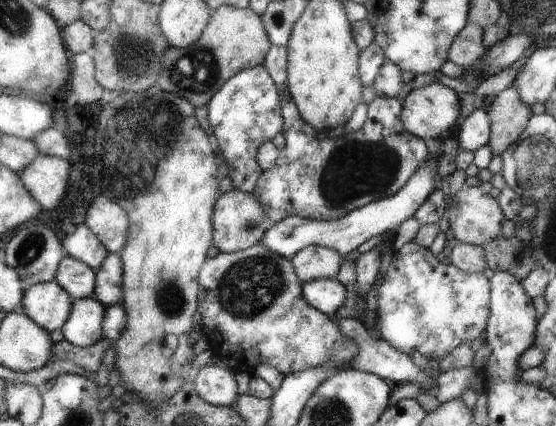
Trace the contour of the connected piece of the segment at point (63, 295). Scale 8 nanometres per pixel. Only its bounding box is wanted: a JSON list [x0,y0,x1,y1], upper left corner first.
[19,281,75,333]

